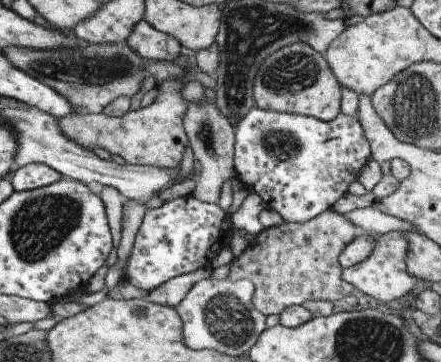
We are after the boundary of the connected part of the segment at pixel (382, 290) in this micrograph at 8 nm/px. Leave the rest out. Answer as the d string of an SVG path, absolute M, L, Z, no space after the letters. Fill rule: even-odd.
M401 232L373 234L373 237L375 247L370 256L354 266L343 268L340 273L341 280L381 303L390 302L409 292L415 292L414 287L418 280L408 276L406 272L404 259L407 255L407 242L401 236Z

